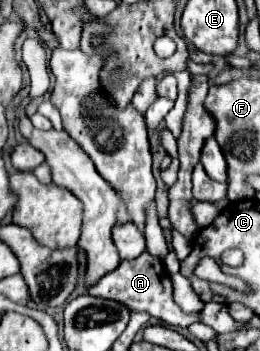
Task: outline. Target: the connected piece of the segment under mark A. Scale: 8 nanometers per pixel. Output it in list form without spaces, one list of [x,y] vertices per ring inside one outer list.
[[[148,252],[140,254],[134,260],[122,262],[116,270],[102,276],[88,290],[88,294],[108,298],[108,300],[118,300],[118,302],[126,304],[134,312],[148,312],[150,316],[160,318],[160,320],[164,320],[166,324],[172,324],[172,326],[188,328],[190,324],[200,322],[200,314],[186,314],[186,312],[182,312],[182,308],[178,308],[178,304],[172,298],[172,284],[170,284],[168,272],[164,270],[164,266],[156,258],[150,258]]]

